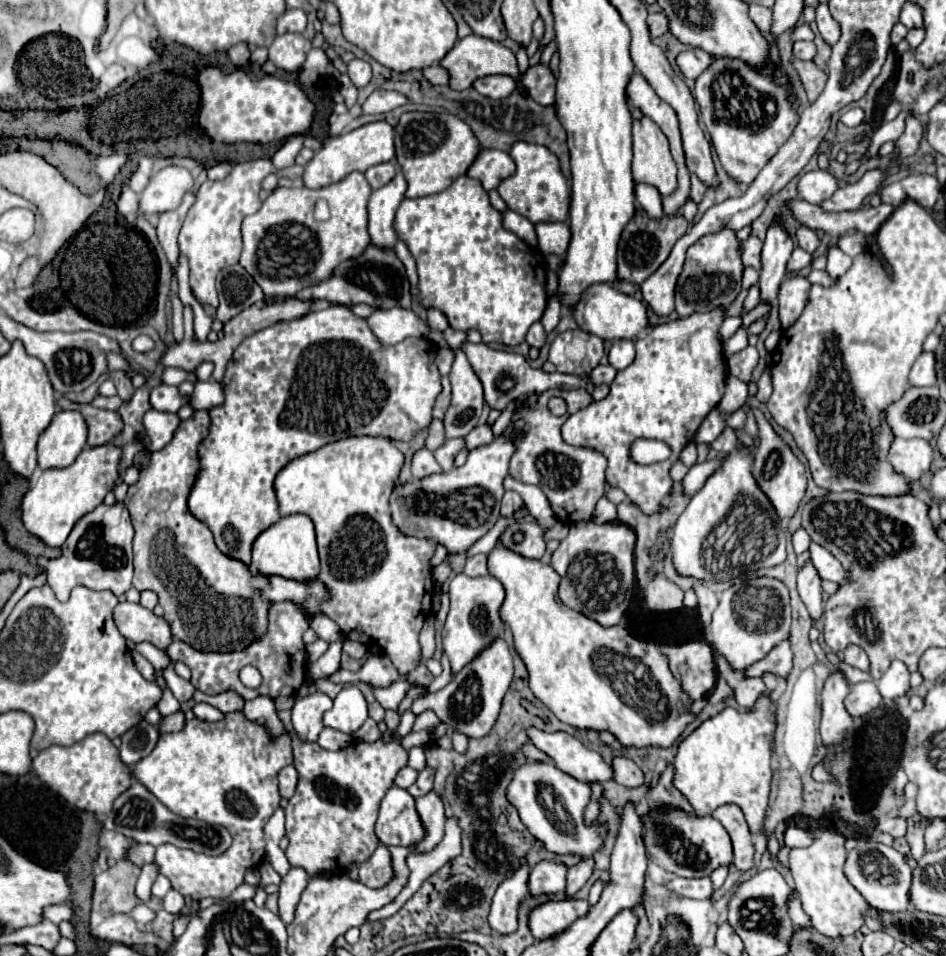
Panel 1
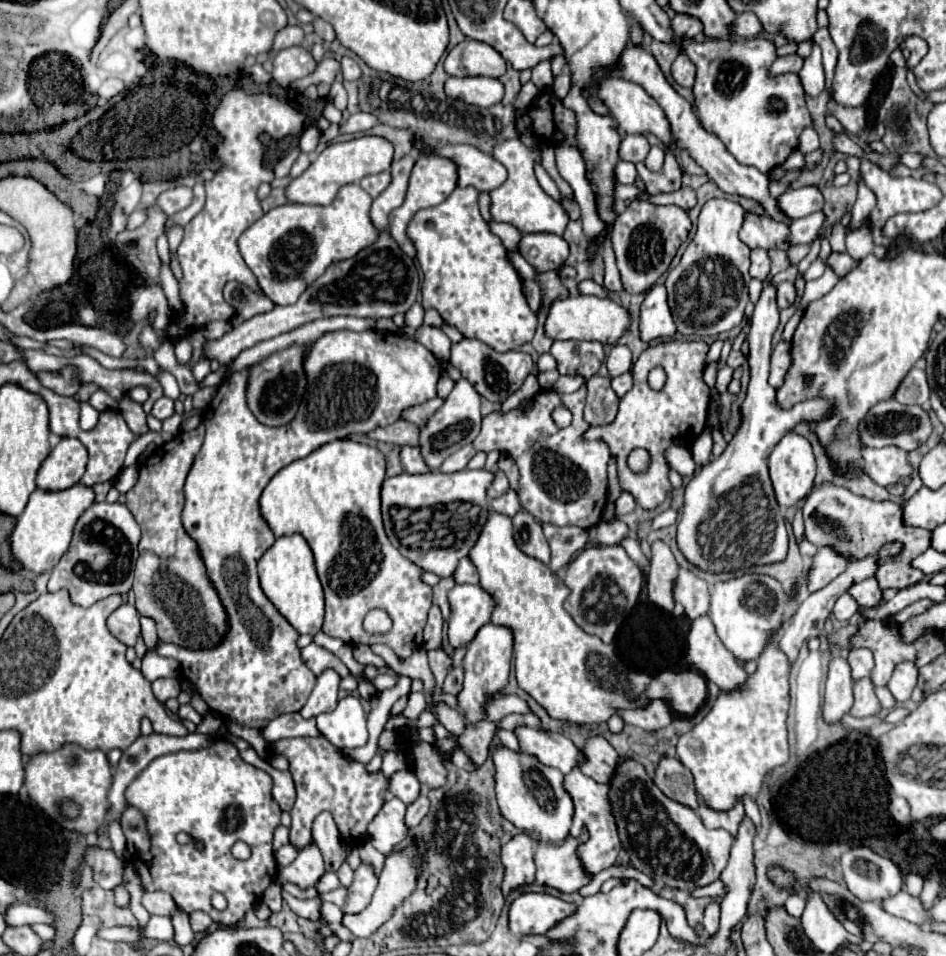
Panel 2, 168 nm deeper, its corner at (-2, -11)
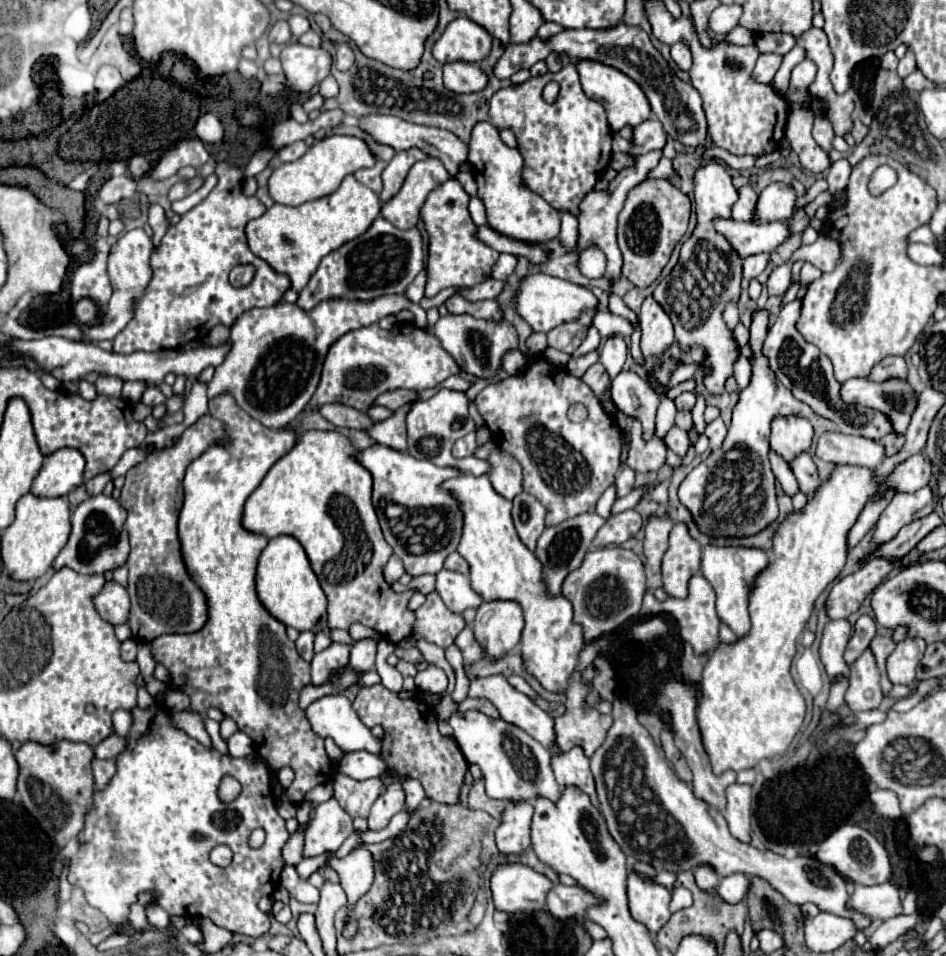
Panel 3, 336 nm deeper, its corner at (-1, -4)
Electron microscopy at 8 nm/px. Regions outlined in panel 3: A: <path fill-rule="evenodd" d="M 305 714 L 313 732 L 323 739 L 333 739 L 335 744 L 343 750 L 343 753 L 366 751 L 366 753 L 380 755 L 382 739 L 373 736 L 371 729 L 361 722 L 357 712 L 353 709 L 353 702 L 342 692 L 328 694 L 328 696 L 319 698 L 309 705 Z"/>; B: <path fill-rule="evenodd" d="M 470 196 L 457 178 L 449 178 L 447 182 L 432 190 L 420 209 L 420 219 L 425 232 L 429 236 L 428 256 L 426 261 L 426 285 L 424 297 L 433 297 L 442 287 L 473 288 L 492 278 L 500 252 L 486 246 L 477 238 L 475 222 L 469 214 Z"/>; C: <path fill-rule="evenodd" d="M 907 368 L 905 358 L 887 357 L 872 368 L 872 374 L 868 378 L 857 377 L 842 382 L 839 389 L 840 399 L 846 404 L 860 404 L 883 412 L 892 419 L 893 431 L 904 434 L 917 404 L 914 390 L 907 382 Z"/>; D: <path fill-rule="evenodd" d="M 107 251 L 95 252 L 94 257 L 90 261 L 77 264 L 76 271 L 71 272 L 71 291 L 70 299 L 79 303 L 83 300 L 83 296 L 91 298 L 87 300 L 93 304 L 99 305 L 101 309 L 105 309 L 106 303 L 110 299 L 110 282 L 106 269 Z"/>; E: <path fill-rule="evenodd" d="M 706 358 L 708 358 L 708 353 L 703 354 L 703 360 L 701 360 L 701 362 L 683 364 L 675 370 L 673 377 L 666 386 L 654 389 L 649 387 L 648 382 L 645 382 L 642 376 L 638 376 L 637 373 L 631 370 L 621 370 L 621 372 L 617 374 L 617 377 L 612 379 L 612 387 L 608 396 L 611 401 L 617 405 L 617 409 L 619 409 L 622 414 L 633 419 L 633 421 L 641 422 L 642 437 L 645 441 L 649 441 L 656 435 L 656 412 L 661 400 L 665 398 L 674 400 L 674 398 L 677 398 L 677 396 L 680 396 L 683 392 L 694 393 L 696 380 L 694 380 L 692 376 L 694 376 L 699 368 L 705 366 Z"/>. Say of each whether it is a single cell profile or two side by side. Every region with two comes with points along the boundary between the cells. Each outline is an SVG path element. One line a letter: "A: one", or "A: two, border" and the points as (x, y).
A: one
B: one
C: two, border (867, 379), (878, 382), (894, 378), (906, 381)
D: one
E: two, border (692, 377), (688, 377), (661, 392), (653, 389)

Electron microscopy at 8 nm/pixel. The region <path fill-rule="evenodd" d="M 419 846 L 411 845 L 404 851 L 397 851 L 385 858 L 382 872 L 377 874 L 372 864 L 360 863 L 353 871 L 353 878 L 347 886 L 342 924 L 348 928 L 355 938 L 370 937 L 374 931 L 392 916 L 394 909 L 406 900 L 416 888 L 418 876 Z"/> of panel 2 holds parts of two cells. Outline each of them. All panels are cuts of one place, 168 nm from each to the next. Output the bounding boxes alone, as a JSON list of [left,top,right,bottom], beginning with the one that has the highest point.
[[342,845,419,938],[343,863,379,914]]

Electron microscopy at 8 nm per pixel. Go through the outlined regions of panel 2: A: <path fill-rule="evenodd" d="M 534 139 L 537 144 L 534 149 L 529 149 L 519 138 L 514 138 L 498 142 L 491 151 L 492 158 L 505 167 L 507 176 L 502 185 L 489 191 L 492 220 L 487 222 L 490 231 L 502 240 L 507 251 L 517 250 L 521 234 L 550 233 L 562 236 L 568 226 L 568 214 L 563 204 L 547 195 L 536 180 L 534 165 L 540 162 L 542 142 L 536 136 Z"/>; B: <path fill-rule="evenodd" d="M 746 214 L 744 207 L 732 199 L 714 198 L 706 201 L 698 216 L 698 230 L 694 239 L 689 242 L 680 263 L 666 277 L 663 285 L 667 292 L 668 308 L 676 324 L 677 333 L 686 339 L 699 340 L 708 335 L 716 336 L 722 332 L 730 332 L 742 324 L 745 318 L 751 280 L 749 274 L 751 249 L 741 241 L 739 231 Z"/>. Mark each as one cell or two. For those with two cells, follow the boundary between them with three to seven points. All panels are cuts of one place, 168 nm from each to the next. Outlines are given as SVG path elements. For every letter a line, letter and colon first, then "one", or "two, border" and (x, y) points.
A: two, border (492, 220), (512, 224), (521, 233)
B: one

